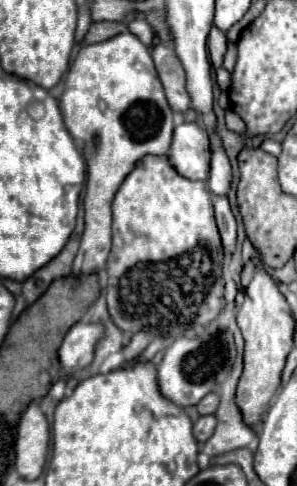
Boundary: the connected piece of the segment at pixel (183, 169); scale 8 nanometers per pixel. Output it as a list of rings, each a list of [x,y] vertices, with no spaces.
[[[181,122],[175,126],[169,162],[189,180],[207,180],[211,160],[209,132],[197,122]]]

